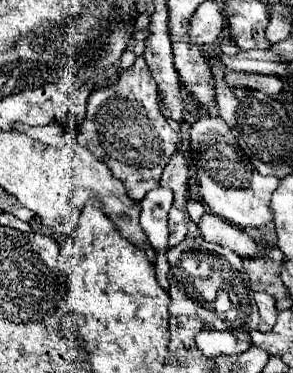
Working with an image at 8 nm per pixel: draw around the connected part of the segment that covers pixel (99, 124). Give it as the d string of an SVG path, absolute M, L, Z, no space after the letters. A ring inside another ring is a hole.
M136 57L134 65L128 71L120 73L120 77L114 85L102 85L90 93L88 105L86 105L86 119L80 127L80 135L76 137L76 141L82 147L86 147L88 151L92 151L98 161L108 165L112 175L126 185L130 199L142 201L150 189L158 187L160 175L162 175L166 163L178 149L178 135L174 133L174 129L168 125L168 121L164 119L164 115L158 109L156 85L154 85L154 79L150 77L150 69L148 69L144 57Z

